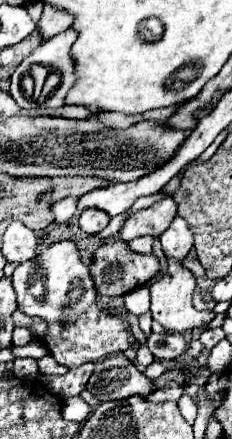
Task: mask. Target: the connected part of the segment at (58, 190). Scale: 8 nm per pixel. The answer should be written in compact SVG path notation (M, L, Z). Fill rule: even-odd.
M56 177L52 179L54 185L54 201L64 199L64 197L82 197L94 187L104 187L108 181L106 179L94 179L94 177Z

